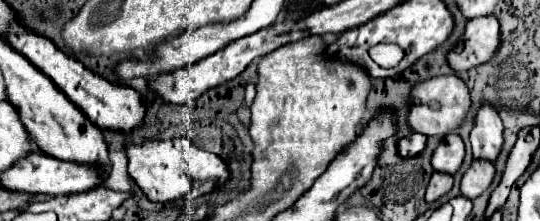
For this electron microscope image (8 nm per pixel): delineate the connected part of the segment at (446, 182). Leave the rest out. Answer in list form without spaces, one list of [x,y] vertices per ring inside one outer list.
[[[433,172],[431,174],[431,180],[429,180],[429,186],[427,186],[427,194],[425,194],[425,200],[427,202],[433,202],[437,200],[439,196],[447,194],[453,186],[453,176],[449,174],[443,174],[443,172]]]

